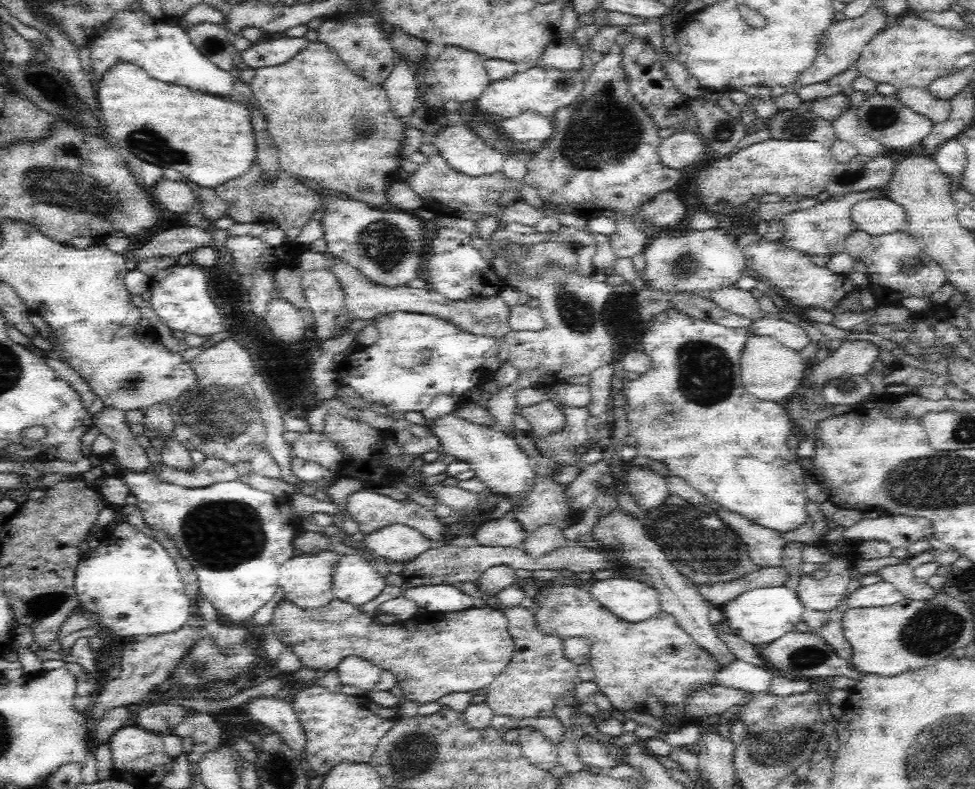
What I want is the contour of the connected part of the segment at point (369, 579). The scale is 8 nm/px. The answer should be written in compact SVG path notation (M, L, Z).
M352 551L352 556L341 554L332 580L332 598L359 609L376 600L385 588L379 562L374 557L363 557L356 556L355 551Z

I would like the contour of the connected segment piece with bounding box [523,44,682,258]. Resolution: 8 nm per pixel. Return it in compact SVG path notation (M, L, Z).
M615 44L600 61L588 66L582 96L554 114L554 136L541 152L528 159L523 181L536 189L541 200L564 213L586 220L600 215L614 219L618 225L611 244L614 255L630 258L643 253L648 240L627 217L636 215L642 202L674 188L682 172L662 165L658 155L660 129L632 95L622 53L623 48Z

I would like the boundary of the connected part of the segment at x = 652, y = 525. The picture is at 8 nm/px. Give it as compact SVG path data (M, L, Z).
M670 495L660 508L647 511L641 523L647 530L648 536L661 546L668 561L696 588L734 582L759 570L759 567L748 557L747 548L738 535L730 527L724 526L716 510L708 505L691 504L677 495Z

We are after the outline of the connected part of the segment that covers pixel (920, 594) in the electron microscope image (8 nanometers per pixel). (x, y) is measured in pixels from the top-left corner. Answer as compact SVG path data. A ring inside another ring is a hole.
M933 550L922 552L919 556L907 559L905 564L898 566L884 566L876 574L885 582L890 582L900 593L909 600L929 600L934 597L935 590L929 584L916 581L914 570L922 564L931 562Z

